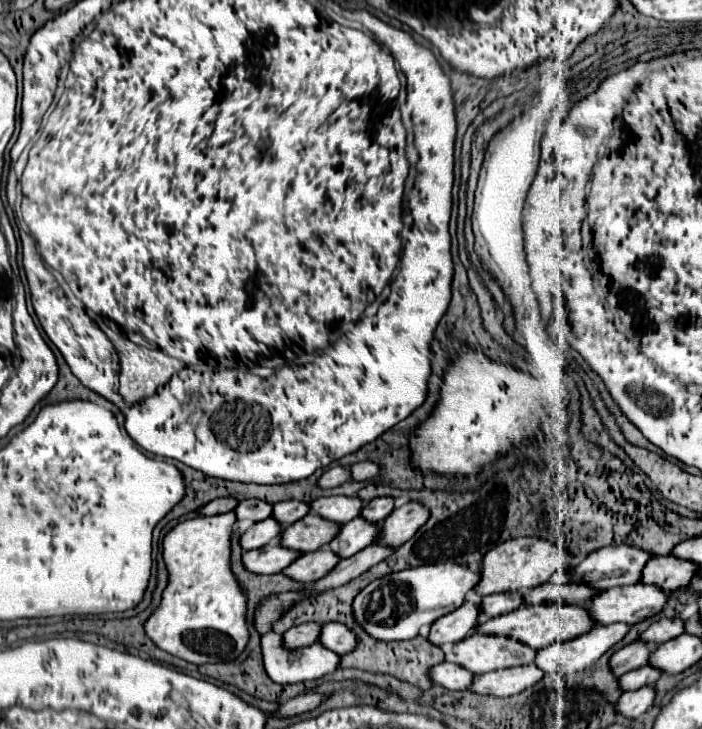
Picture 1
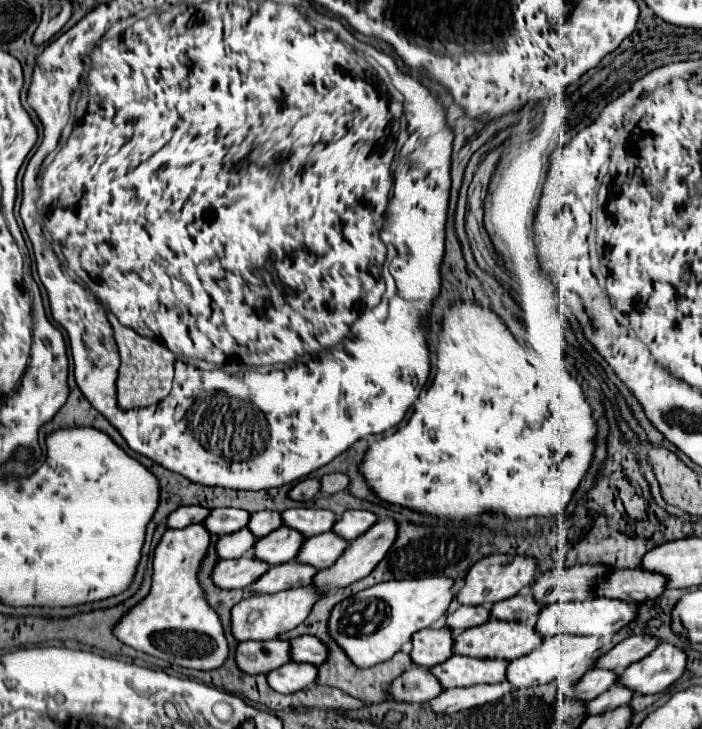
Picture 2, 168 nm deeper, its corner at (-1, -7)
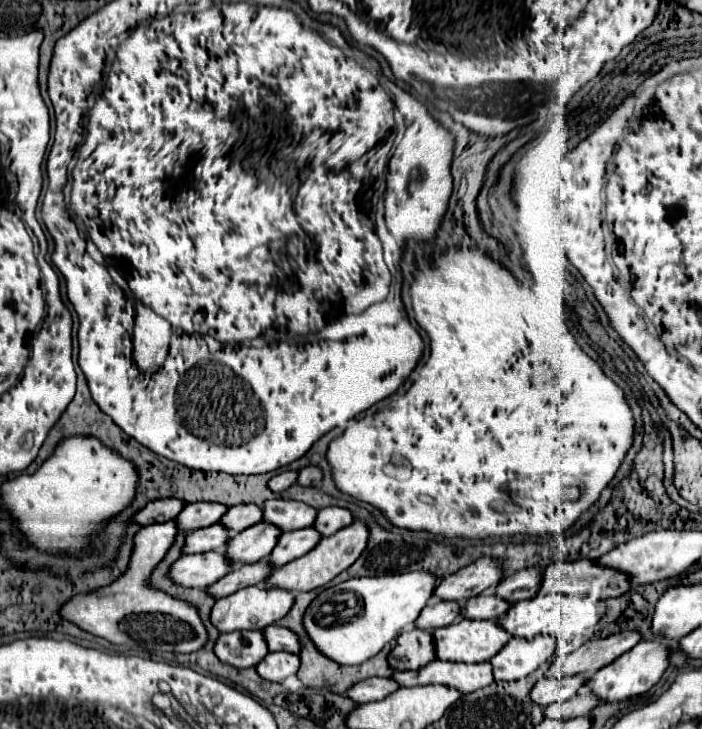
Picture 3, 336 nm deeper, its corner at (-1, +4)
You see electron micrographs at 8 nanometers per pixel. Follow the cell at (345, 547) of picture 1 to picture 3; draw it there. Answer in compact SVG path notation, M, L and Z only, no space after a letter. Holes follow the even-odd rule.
M312 526L304 528L304 530L282 532L280 540L276 542L276 548L270 552L270 556L266 560L268 560L268 564L284 566L290 560L294 560L296 556L304 556L306 552L310 552L310 548L314 548L318 540L320 540L320 534Z

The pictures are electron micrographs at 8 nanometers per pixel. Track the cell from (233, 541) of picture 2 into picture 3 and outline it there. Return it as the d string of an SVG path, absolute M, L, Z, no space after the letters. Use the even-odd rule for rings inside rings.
M212 524L208 528L200 528L200 530L194 530L194 532L186 534L182 554L224 550L226 540L228 540L228 530L224 526L220 526L220 524Z

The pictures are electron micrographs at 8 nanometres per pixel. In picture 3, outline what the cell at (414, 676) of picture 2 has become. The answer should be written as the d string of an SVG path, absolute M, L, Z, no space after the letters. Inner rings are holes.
M368 678L368 680L362 680L360 684L354 684L352 688L348 688L348 692L344 692L344 696L354 700L356 704L366 704L366 702L376 702L376 700L386 698L396 688L398 688L398 684L390 678Z

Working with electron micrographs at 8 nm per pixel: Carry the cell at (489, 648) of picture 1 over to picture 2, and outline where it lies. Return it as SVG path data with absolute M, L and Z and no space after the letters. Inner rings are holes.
M452 655L430 671L438 677L444 689L470 687L478 683L500 683L506 679L510 661L502 659L468 659L466 655Z

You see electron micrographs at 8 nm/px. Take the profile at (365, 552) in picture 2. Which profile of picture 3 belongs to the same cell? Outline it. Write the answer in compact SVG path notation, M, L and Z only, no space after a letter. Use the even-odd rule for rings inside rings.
M352 522L350 526L342 528L340 532L322 538L316 548L312 548L310 552L306 552L304 556L276 568L276 572L272 572L272 576L268 576L268 582L264 582L264 588L284 588L288 592L308 592L314 590L318 586L328 584L334 576L338 576L344 568L348 568L366 548L368 542L368 528L362 522Z

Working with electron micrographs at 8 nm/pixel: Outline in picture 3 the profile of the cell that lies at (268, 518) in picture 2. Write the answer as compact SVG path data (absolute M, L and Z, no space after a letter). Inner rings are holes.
M238 504L228 508L228 512L220 518L220 524L228 528L230 534L238 534L244 528L262 520L262 508L256 504Z

